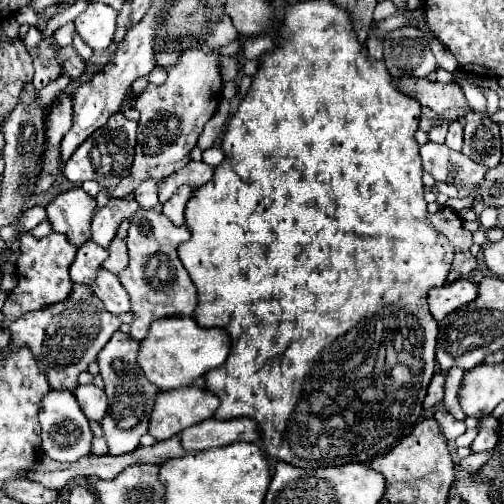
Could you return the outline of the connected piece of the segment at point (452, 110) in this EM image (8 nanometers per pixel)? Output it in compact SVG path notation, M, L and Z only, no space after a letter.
M405 76L397 80L397 88L421 104L419 128L429 132L439 122L455 122L463 118L471 108L457 82L429 82L427 78Z

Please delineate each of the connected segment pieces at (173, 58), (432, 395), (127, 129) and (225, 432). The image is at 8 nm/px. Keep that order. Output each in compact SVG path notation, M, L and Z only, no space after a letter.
M159 52L159 54L155 54L155 64L159 66L159 68L165 68L165 70L169 70L171 66L175 66L177 62L179 62L179 56L181 56L181 52Z
M435 374L435 376L431 378L431 384L429 384L429 388L427 388L427 396L425 396L425 400L423 400L423 406L425 406L425 408L433 408L433 406L437 406L437 404L443 400L443 386L445 386L443 374Z
M121 112L113 114L109 122L95 130L69 158L63 168L63 174L75 186L83 184L85 180L95 180L101 188L115 188L125 176L129 176L129 168L135 156L135 138L137 138L137 122L127 120Z
M209 418L183 430L179 438L187 452L199 452L221 448L235 442L259 442L261 432L257 428L257 422L251 418L235 418L235 420Z

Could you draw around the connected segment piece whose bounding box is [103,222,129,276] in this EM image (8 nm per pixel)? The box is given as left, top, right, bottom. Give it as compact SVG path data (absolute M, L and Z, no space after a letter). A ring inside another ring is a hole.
M121 222L119 230L117 230L117 236L115 236L115 240L109 246L109 258L107 258L107 262L103 262L103 268L109 270L115 276L119 276L127 268L127 264L129 264L127 246L125 246L127 228L129 228L129 222Z

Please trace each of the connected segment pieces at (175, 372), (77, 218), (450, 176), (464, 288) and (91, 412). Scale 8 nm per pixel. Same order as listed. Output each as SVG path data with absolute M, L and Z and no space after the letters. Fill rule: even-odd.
M171 316L159 318L151 324L149 336L141 342L139 366L147 380L151 380L159 390L175 390L181 386L191 386L205 372L219 368L231 348L231 338L223 328L201 328L193 316Z
M73 188L47 206L47 216L55 232L67 236L73 246L83 246L91 240L91 220L95 214L95 198L85 194L83 188Z
M423 144L421 160L423 170L429 172L435 180L455 186L479 188L479 182L483 182L483 172L487 172L485 166L479 166L461 152L449 150L445 144Z
M455 280L451 284L431 288L429 290L429 310L431 316L441 322L447 314L457 310L459 306L465 306L477 298L477 286L469 280Z
M95 384L79 386L75 390L75 398L89 420L95 420L95 422L103 420L103 416L107 412L107 398L101 388L97 388Z

